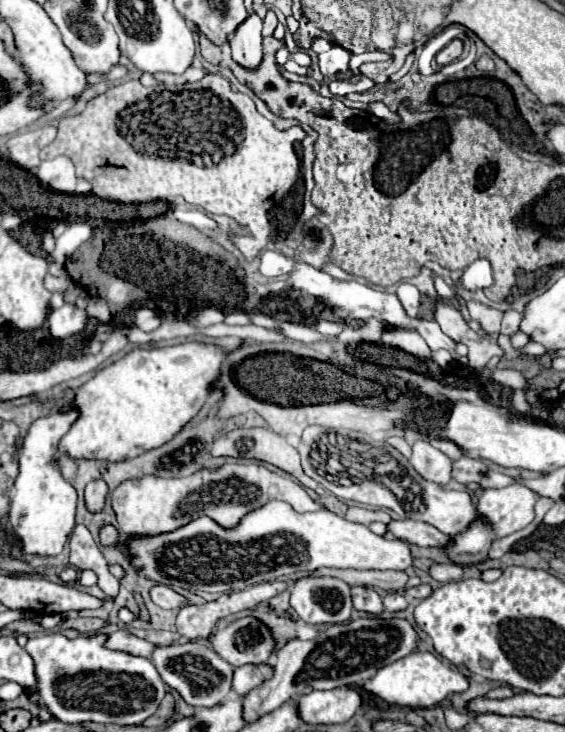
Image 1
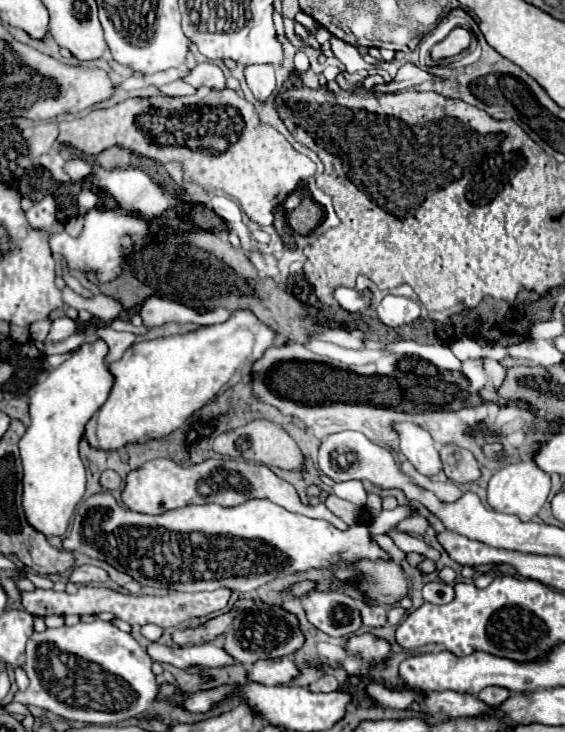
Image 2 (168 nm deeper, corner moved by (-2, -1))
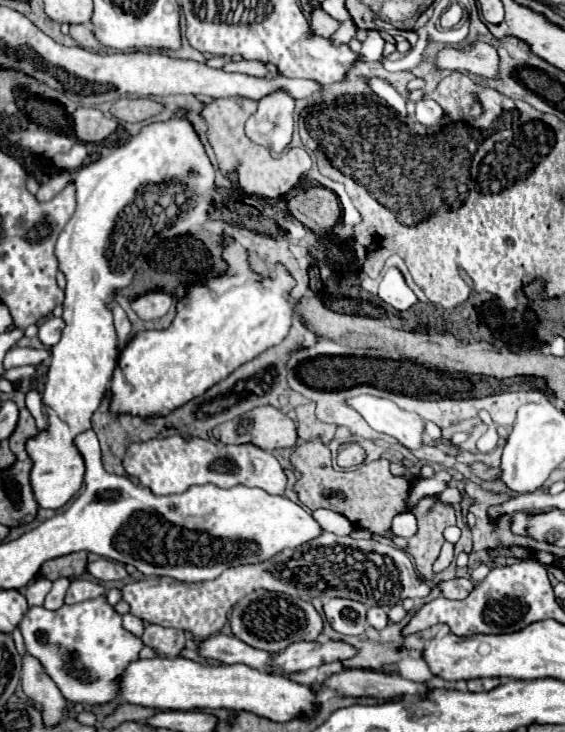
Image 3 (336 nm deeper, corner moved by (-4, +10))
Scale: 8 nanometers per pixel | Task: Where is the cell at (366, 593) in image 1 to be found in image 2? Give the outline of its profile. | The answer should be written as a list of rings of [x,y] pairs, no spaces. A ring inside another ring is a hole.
[[[361,604],[361,618],[363,618],[363,624],[369,626],[369,628],[385,626],[387,624],[387,608]]]

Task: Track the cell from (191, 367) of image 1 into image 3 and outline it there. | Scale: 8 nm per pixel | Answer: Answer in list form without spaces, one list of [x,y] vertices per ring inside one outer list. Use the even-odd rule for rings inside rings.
[[[231,237],[223,257],[229,263],[227,275],[203,285],[189,285],[187,297],[177,303],[177,315],[167,329],[137,333],[125,345],[111,381],[115,413],[163,417],[285,339],[293,319],[289,291],[295,285],[285,267],[275,265],[269,279],[255,275],[247,267],[245,247]]]

